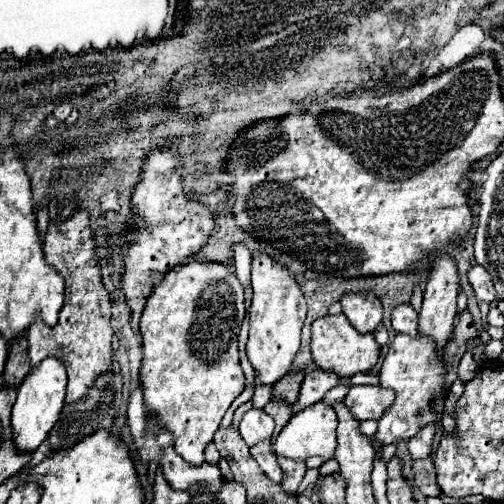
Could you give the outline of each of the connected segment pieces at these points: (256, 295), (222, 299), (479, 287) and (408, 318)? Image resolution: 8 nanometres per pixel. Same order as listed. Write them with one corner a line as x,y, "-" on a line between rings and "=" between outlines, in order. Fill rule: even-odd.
266,253
252,255
252,305
250,305
250,333
246,343
246,355
258,377
266,385
274,385
292,369
292,361
300,349
300,331
306,319
306,301
294,281
280,263
272,261
=
190,261
170,269
154,287
140,319
144,357
140,365
140,383
144,405
160,427
174,435
174,451
194,467
204,463
204,449
232,401
244,391
244,373
238,357
238,333
244,319
244,289
232,267
222,263
=
474,265
474,267
468,271
468,281
470,281
472,289
474,289
474,295
476,295
480,301
492,303
492,301
496,299
496,291
494,291
490,273
486,273
484,267
=
398,305
392,311
392,329
396,333
406,333
410,337
416,337
416,327
418,327
418,313
408,305

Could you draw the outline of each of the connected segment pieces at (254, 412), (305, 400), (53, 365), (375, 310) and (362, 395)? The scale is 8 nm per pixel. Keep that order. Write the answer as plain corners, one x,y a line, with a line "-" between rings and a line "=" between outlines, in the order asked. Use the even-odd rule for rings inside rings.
250,409
242,421
240,421
240,435
246,441
246,445
256,445
264,439
272,439
274,433
274,421
264,409
=
308,369
304,381
302,381
302,389
300,389
300,397
298,397
298,405
304,409
308,405
318,403
326,391
330,391
334,385
340,383
340,377
336,373
330,371
322,371
322,369
=
56,359
42,361
22,381
22,385
18,387
18,399
12,407
12,435
14,445
20,453
36,451
40,443
48,437
50,429
58,421
58,415
64,407
64,393
66,393
66,373
64,365
60,365
60,361
=
372,293
344,295
340,299
344,315
360,333
374,333
382,323
382,303
=
354,385
342,401
356,419
376,419
392,405
392,389
378,385

